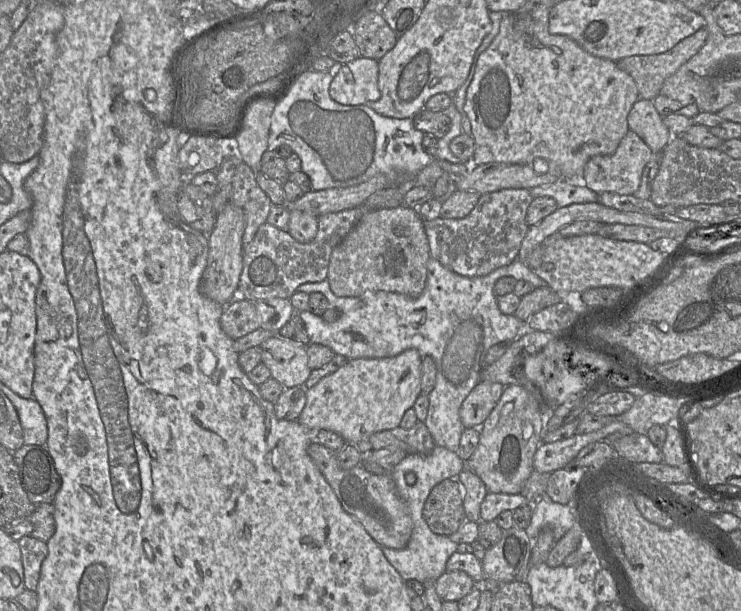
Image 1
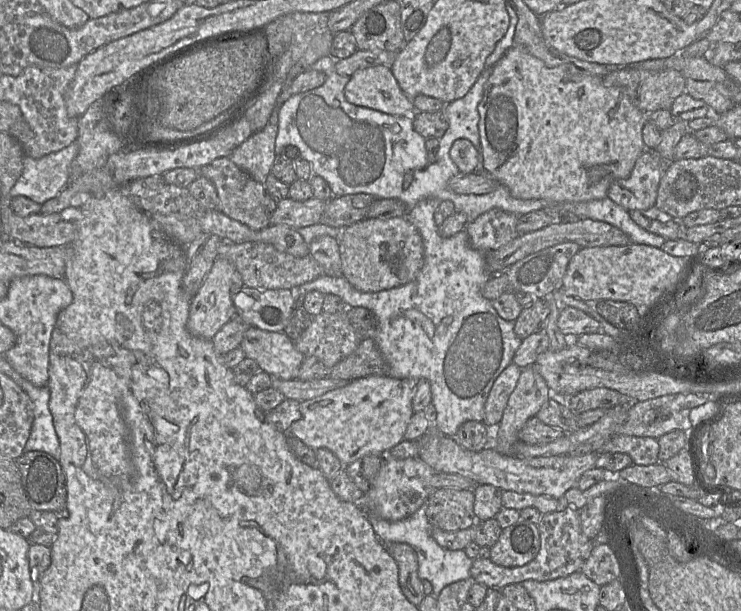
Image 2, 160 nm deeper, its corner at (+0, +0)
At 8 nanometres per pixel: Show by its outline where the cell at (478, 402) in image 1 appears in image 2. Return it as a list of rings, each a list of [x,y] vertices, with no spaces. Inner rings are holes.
[[[511,363],[494,381],[484,406],[482,422],[486,427],[496,426],[501,421],[503,411],[517,385],[521,372],[522,368]]]

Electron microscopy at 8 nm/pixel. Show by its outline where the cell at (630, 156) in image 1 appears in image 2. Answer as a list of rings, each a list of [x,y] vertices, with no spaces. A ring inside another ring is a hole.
[[[645,150],[627,178],[614,180],[607,197],[629,210],[646,210],[655,205],[664,162],[655,150]]]

